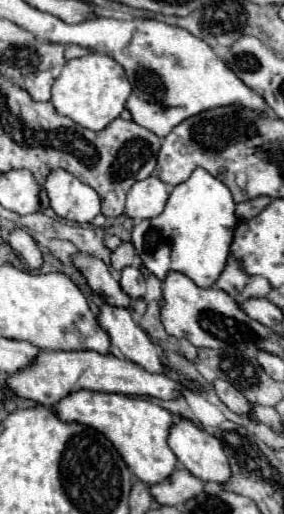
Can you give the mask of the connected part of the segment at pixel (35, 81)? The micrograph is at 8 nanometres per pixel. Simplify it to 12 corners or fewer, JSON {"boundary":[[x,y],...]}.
{"boundary":[[50,71],[28,73],[16,81],[34,101],[50,101]]}

